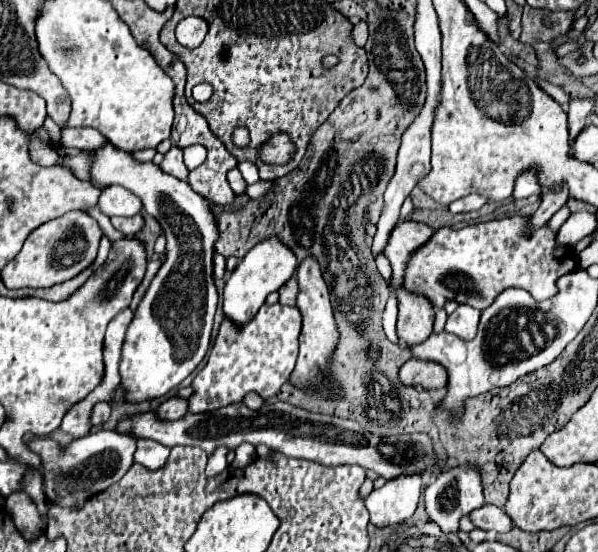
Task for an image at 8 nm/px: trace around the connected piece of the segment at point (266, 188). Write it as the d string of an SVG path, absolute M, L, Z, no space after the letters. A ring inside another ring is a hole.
M261 179L261 181L257 181L257 183L247 187L247 195L259 199L259 197L267 197L271 193L271 189L275 189L275 181L273 179L271 181L263 181Z

